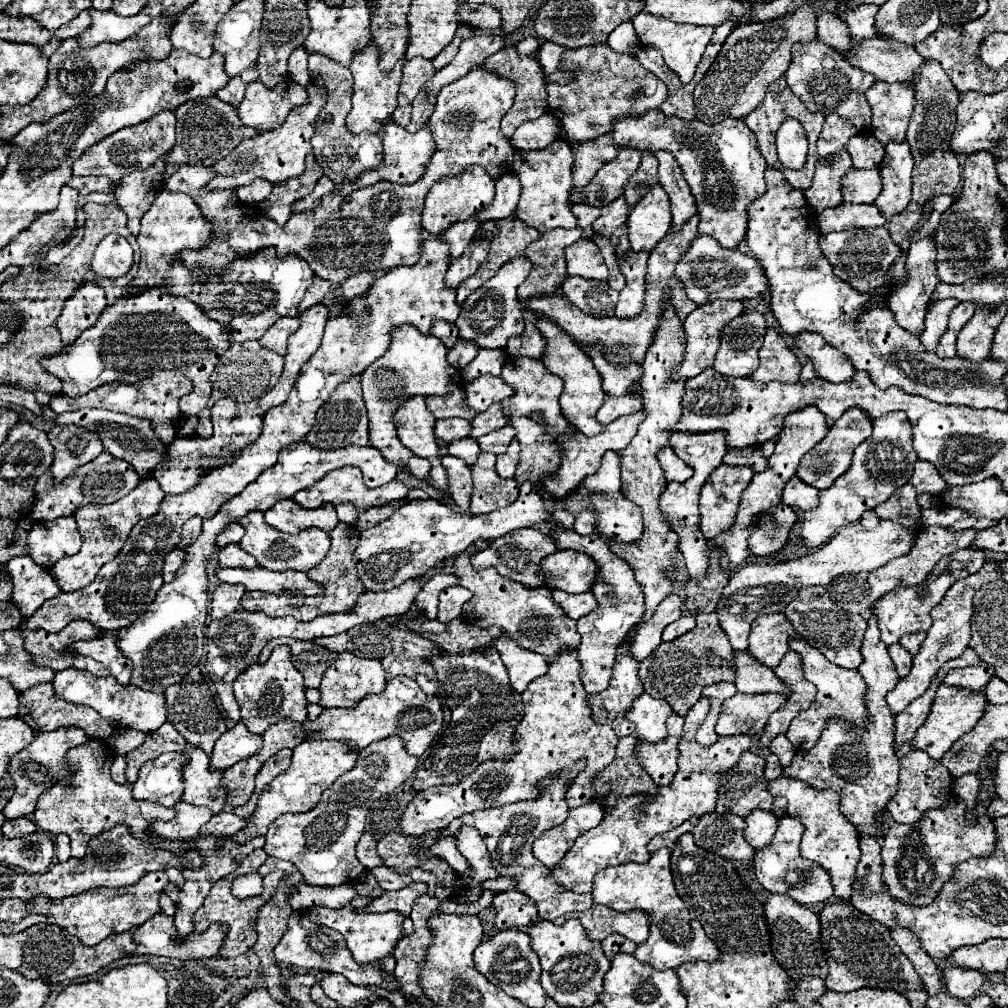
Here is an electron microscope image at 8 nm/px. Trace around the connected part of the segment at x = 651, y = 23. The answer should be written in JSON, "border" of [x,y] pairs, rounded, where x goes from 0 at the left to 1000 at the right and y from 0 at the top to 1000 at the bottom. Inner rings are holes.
{"border":[[[636,11],[634,15],[630,15],[628,19],[628,27],[632,37],[636,39],[638,47],[650,47],[658,53],[660,64],[676,78],[676,82],[684,82],[689,74],[689,66],[695,61],[695,55],[707,35],[709,27],[693,27],[693,25],[676,25],[670,21],[662,21],[658,17],[650,17],[642,11]]]}

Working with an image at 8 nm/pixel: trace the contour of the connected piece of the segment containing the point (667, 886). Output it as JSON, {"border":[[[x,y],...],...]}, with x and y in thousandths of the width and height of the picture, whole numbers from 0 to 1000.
{"border":[[[658,840],[646,846],[642,856],[618,856],[594,864],[588,872],[588,896],[610,904],[638,904],[644,908],[644,932],[630,941],[634,953],[646,955],[650,961],[672,961],[682,953],[709,953],[713,941],[699,928],[697,920],[686,912],[678,892],[672,888],[666,870],[666,842]]]}

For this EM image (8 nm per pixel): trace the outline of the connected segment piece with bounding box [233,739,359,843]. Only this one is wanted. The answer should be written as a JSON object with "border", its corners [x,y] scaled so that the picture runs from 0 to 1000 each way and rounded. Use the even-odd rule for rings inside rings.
{"border":[[[303,733],[297,741],[291,743],[291,755],[289,761],[275,769],[273,775],[269,775],[263,785],[257,791],[255,797],[255,805],[253,809],[247,813],[247,818],[243,822],[239,822],[231,832],[235,836],[243,836],[247,830],[255,830],[255,828],[263,828],[267,816],[271,816],[275,811],[283,809],[283,807],[303,807],[307,803],[311,803],[316,793],[318,787],[340,767],[348,765],[352,761],[354,755],[354,741],[350,737],[338,735],[338,733]]]}

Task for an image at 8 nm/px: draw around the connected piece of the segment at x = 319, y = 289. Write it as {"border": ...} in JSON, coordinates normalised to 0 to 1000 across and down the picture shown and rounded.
{"border":[[[313,277],[313,281],[305,287],[305,293],[299,297],[297,301],[297,311],[301,311],[303,307],[307,307],[309,303],[316,303],[322,295],[322,291],[328,287],[328,281],[322,277]]]}

